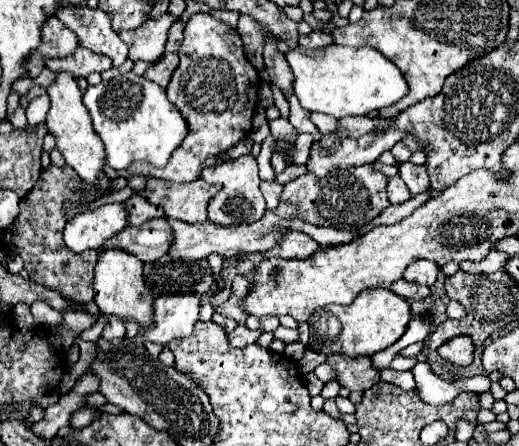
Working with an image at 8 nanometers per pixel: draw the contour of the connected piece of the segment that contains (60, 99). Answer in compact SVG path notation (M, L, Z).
M58 72L56 80L46 88L46 92L50 96L46 126L48 126L48 132L56 138L56 148L64 154L66 164L72 166L84 182L94 184L96 178L104 172L106 156L104 156L102 140L96 136L88 110L82 104L82 92L76 84L76 78L70 72Z

